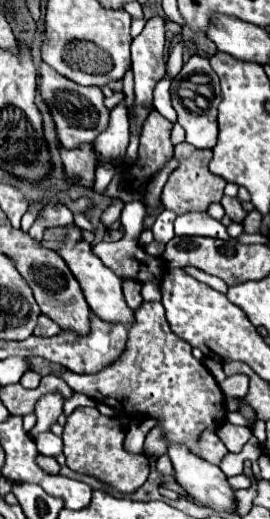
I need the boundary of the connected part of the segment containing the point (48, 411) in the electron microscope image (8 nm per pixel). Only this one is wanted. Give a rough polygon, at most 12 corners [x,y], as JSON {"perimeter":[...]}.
{"perimeter":[[51,393],[35,403],[31,437],[51,431],[63,413],[63,397]]}

